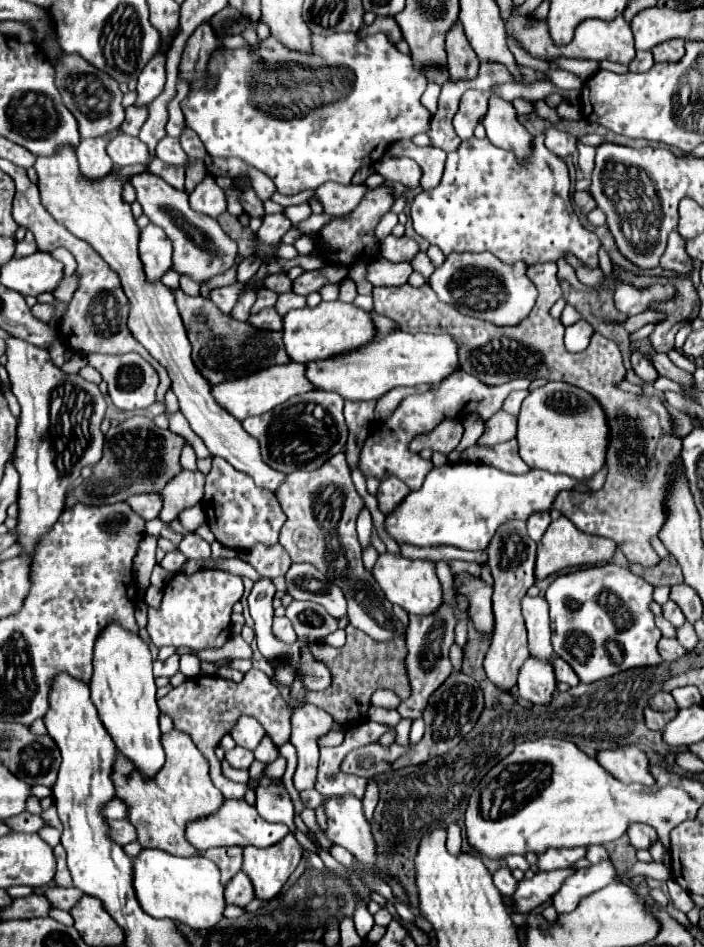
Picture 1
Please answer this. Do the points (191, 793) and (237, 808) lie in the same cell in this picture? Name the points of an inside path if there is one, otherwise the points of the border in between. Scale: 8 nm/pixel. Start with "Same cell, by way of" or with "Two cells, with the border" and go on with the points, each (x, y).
Two cells, with the border (198, 854), (198, 851), (186, 840), (184, 834), (186, 824), (189, 821), (208, 817), (211, 813), (214, 813), (214, 810), (221, 806), (224, 798)

